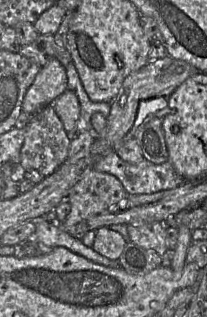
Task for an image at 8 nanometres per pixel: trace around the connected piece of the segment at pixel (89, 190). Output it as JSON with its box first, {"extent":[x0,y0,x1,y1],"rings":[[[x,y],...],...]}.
{"extent":[61,170,128,232],"rings":[[[90,170],[69,191],[70,212],[61,227],[68,232],[81,221],[113,211],[128,196],[112,174]]]}

